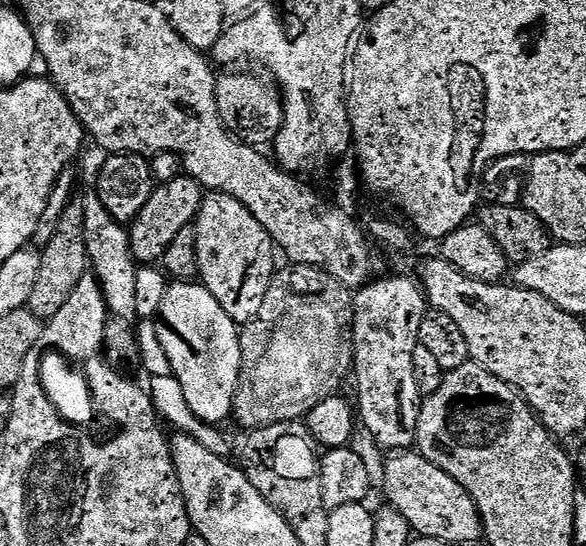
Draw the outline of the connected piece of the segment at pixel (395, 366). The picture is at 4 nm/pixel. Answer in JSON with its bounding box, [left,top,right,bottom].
[353,278,429,452]

